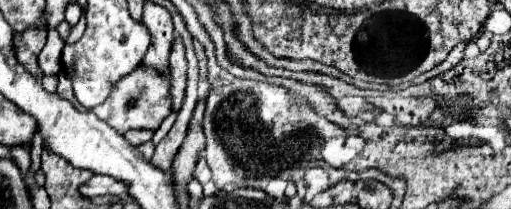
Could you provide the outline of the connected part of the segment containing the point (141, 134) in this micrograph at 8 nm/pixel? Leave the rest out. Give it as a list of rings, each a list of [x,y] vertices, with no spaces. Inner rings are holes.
[[[132,130],[132,132],[126,132],[124,138],[132,144],[132,146],[140,146],[142,142],[148,142],[152,140],[154,136],[154,130]]]

